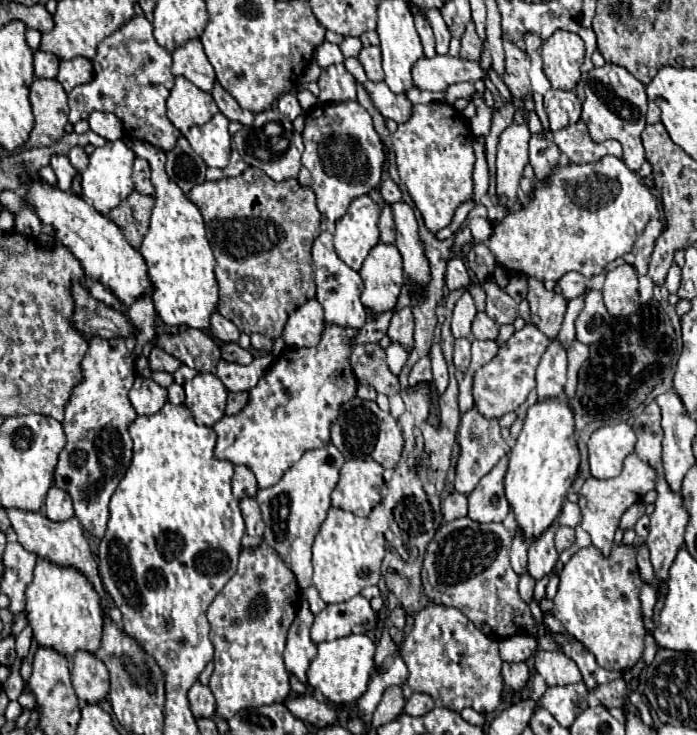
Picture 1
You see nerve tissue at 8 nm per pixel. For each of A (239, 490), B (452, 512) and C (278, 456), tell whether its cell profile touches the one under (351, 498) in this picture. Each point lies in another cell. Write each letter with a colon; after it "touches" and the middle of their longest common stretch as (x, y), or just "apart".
A: apart
B: apart
C: apart

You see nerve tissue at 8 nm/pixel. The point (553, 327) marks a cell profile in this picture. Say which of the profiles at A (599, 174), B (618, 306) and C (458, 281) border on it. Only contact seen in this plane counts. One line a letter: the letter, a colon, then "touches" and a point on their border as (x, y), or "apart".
A: touches (535, 277)
B: apart
C: apart

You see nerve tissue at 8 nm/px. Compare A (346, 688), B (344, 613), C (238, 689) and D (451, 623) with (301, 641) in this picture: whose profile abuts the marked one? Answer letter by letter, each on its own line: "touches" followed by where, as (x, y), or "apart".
A: touches (309, 664)
B: touches (309, 631)
C: touches (287, 636)
D: apart

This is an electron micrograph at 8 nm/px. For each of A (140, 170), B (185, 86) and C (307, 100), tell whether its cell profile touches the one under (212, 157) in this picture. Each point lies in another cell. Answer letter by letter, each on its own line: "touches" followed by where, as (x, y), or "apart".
A: apart
B: touches (200, 125)
C: apart

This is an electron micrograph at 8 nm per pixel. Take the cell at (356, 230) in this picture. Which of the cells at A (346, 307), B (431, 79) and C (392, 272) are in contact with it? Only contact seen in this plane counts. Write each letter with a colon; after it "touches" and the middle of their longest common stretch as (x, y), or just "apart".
A: touches (340, 258)
B: apart
C: touches (368, 254)

